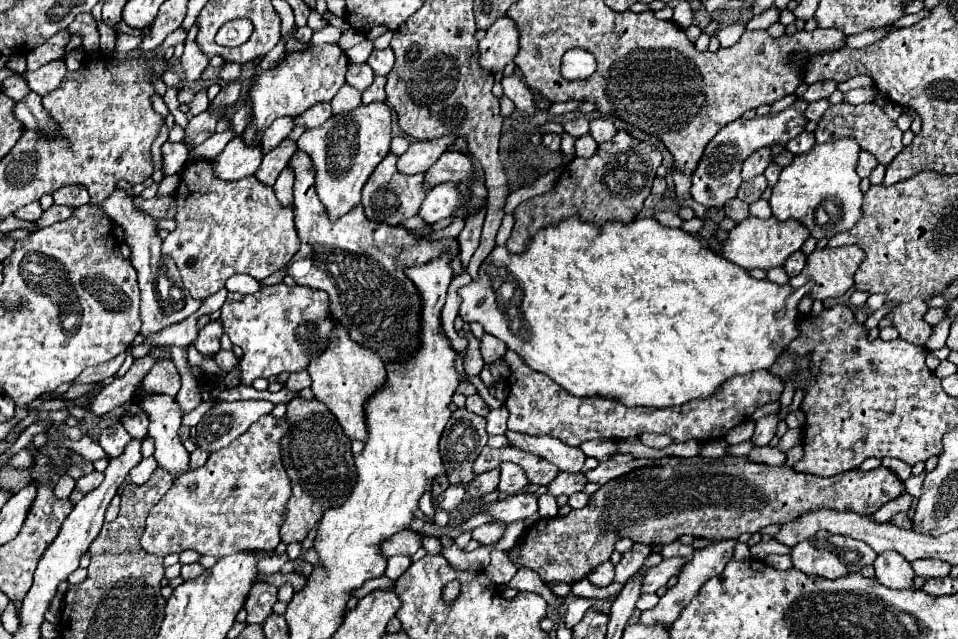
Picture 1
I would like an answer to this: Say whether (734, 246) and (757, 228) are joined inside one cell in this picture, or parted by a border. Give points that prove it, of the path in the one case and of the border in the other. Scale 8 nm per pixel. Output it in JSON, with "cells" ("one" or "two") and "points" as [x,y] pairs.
{"cells":"one","points":[[746,234]]}

